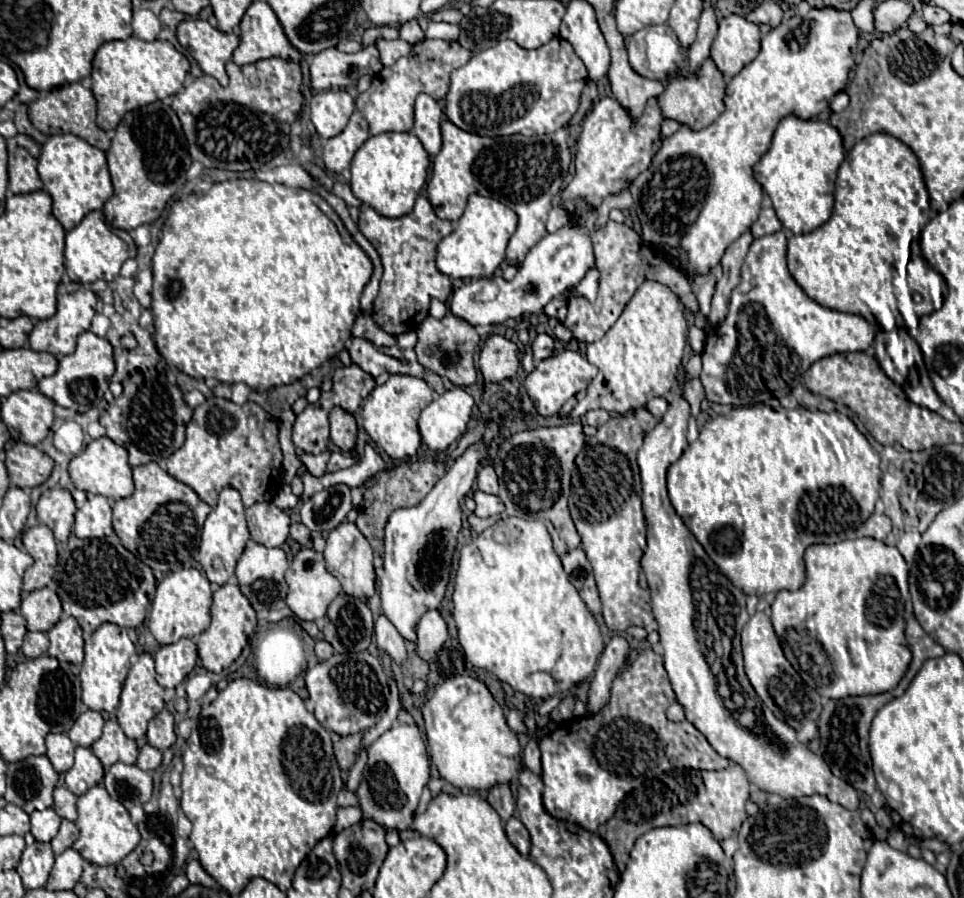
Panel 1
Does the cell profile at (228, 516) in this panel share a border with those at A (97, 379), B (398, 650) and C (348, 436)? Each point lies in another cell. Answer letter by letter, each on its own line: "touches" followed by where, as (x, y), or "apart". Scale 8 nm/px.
A: apart
B: apart
C: apart

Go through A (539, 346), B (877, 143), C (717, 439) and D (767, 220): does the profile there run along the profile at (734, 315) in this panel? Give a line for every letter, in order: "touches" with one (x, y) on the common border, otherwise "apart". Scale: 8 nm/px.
A: apart
B: touches (832, 308)
C: touches (758, 402)
D: touches (768, 234)

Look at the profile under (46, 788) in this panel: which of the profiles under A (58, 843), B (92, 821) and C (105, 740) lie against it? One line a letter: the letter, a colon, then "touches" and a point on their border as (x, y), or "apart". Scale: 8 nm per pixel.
A: apart
B: apart
C: apart

